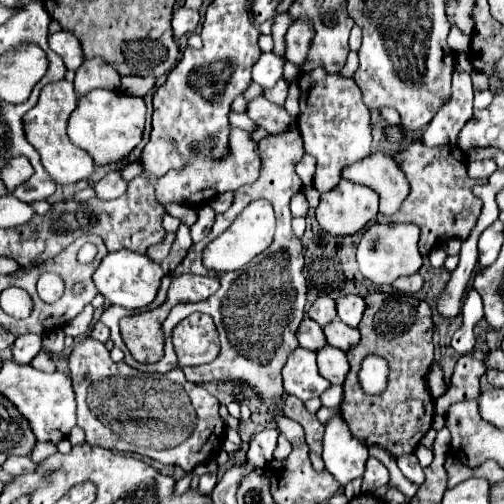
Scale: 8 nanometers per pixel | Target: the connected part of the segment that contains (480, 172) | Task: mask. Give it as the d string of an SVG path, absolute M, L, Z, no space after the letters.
M471 160L469 162L469 176L471 178L489 178L497 170L493 160Z

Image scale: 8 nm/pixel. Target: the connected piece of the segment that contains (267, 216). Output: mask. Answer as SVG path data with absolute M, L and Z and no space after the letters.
M265 200L251 202L239 216L235 226L227 230L210 242L203 250L203 266L211 272L231 272L245 266L249 260L253 260L257 254L261 254L269 244L273 242L273 230L275 230L275 216L273 208Z

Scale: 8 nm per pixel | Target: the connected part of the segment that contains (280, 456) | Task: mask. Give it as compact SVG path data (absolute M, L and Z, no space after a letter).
M279 436L277 448L275 448L275 452L273 452L273 458L275 458L277 462L281 462L281 460L285 460L285 458L289 456L289 452L291 452L291 444L289 444L283 436Z

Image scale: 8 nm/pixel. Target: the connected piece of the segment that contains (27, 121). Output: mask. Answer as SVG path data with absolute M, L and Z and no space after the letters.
M59 80L53 84L47 84L41 90L39 102L35 108L31 108L25 118L23 118L23 126L25 126L25 134L27 140L31 142L31 146L39 152L41 156L41 164L47 170L47 174L53 178L53 182L57 184L73 184L79 182L83 178L89 178L91 172L95 170L95 162L77 146L73 146L69 142L69 136L65 132L67 128L67 120L71 116L71 112L77 106L77 94L73 90L73 84L67 80Z

